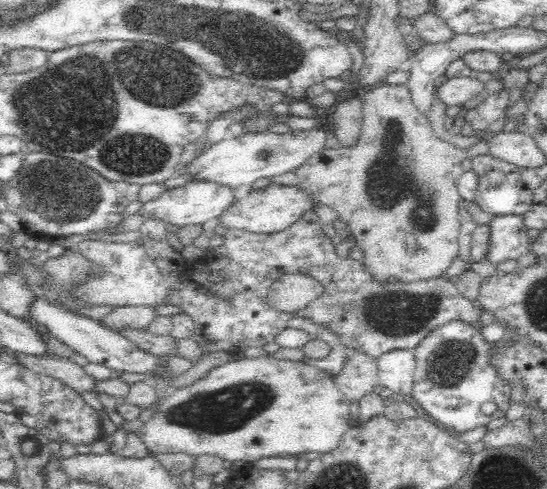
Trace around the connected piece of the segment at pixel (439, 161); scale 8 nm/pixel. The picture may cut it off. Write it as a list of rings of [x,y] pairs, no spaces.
[[[380,85],[361,95],[362,99],[362,128],[359,143],[352,148],[324,147],[319,153],[313,154],[300,168],[295,170],[299,185],[315,198],[318,203],[331,207],[338,213],[339,220],[349,225],[352,236],[357,241],[357,246],[365,253],[364,260],[367,268],[374,272],[376,278],[389,280],[401,278],[402,280],[420,280],[420,278],[432,278],[446,273],[452,259],[458,255],[458,233],[461,222],[458,219],[459,208],[463,204],[457,180],[464,171],[462,161],[466,157],[466,149],[450,144],[434,135],[434,129],[430,127],[428,115],[420,112],[411,99],[407,85]]]

